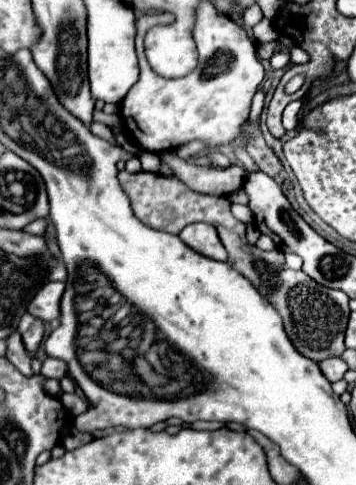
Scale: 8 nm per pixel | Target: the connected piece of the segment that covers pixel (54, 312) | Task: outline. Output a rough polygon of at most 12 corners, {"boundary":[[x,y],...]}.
{"boundary":[[48,283],[28,311],[42,321],[60,317],[64,283]]}

